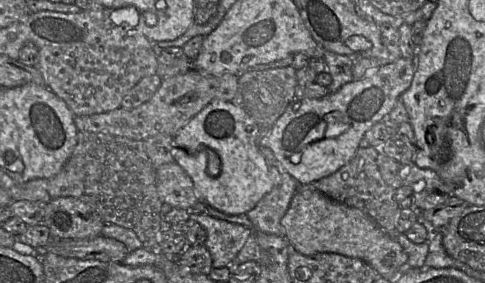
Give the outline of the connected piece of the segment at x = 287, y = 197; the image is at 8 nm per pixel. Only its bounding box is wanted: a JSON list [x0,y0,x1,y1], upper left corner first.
[246,172,299,237]

